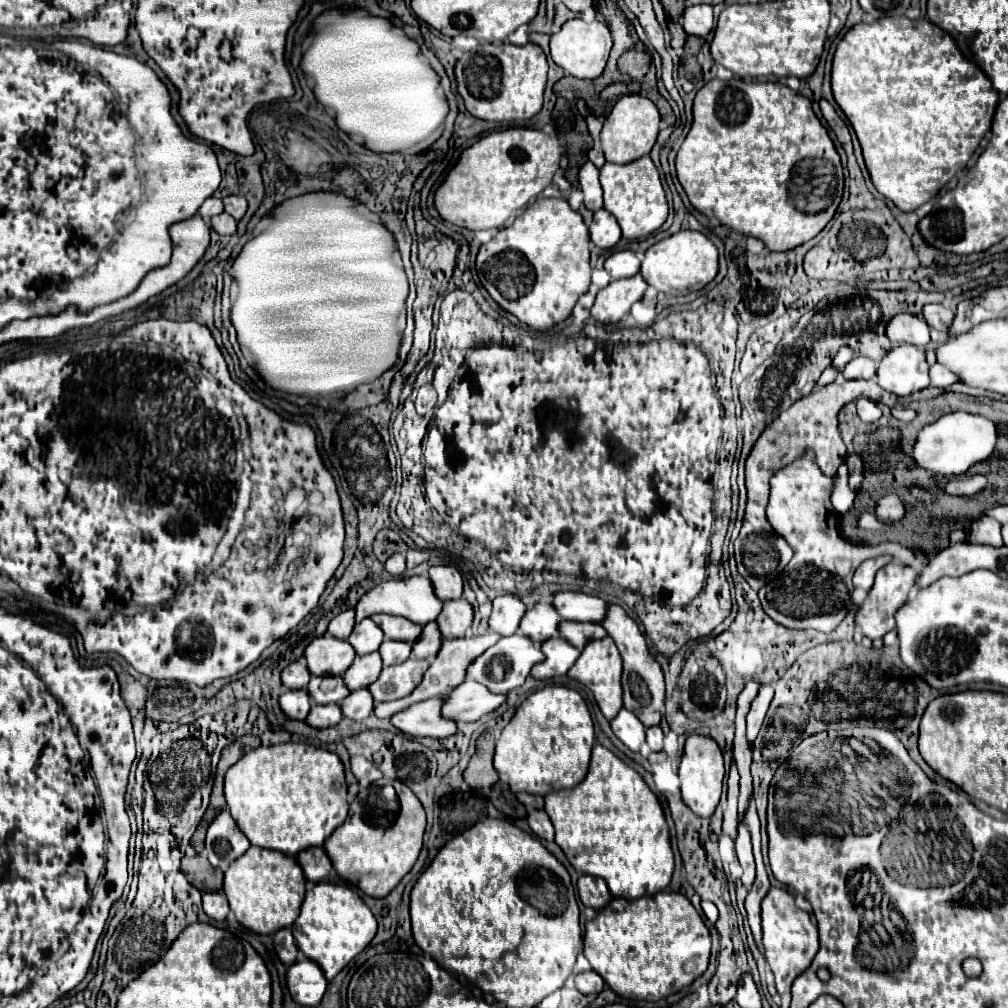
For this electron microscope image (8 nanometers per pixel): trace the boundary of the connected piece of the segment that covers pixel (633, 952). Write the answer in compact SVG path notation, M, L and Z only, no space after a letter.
M661 891L655 897L641 897L637 901L611 899L611 903L597 911L597 915L585 925L583 953L589 959L591 967L619 997L657 1001L669 993L677 993L681 987L691 985L695 977L707 969L711 955L711 937L701 915L685 895Z

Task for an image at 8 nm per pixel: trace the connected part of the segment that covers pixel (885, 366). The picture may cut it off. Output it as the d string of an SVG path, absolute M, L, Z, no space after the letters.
M913 345L893 347L881 359L875 375L879 387L901 397L929 387L929 365L925 353Z

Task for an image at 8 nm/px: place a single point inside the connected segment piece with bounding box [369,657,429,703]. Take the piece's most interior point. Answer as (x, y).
(395, 682)

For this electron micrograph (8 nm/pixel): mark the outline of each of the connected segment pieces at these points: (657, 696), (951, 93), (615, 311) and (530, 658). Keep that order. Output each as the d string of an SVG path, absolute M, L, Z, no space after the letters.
M609 605L607 617L601 621L607 635L613 637L621 657L623 657L623 707L633 711L645 727L661 723L661 707L665 703L665 683L659 663L651 657L645 637L637 623L623 611L621 605Z
M883 17L869 25L857 23L839 41L833 65L833 97L857 133L871 181L901 211L915 211L965 169L979 141L989 131L999 103L999 93L979 67L963 57L949 33L931 25L925 17Z
M639 273L631 279L611 281L597 293L591 315L601 323L617 323L631 309L631 305L643 297L645 289L647 283Z
M513 633L511 637L501 637L493 647L489 647L475 661L471 661L471 669L467 669L467 679L475 679L481 685L487 685L487 689L491 689L491 693L505 695L511 689L523 685L531 667L539 661L543 661L539 643L533 643L529 637L525 637L521 633Z

